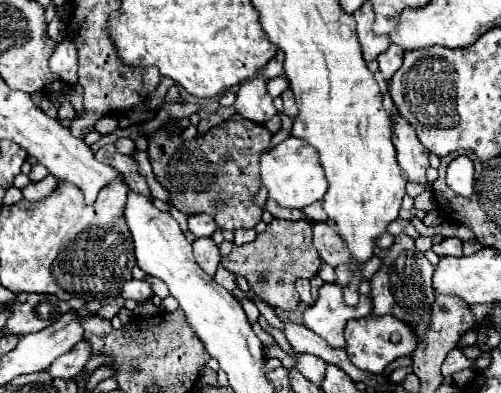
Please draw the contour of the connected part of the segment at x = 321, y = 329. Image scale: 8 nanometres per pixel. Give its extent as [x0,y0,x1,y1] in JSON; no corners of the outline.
[302,283,372,347]

